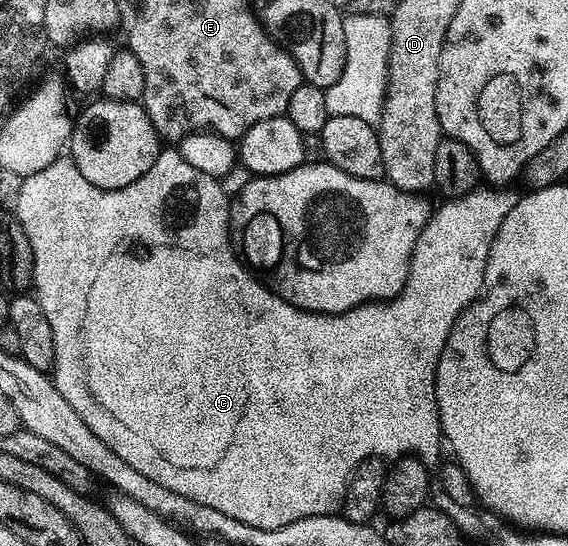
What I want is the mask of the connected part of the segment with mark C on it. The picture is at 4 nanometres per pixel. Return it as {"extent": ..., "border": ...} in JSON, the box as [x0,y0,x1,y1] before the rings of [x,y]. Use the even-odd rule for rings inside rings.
{"extent":[16,148,519,529],"border":[[[166,148],[159,152],[156,163],[152,163],[152,167],[148,167],[148,171],[144,171],[144,175],[140,175],[140,179],[136,179],[136,183],[128,183],[128,187],[123,189],[101,189],[92,183],[88,183],[88,179],[84,179],[84,175],[80,175],[80,167],[76,167],[76,163],[66,155],[58,157],[48,167],[36,171],[19,184],[22,186],[18,189],[18,217],[16,217],[16,221],[17,224],[24,227],[24,235],[28,235],[28,243],[32,247],[32,255],[34,256],[34,284],[32,289],[37,296],[40,307],[44,307],[44,316],[48,318],[48,323],[52,327],[52,343],[54,344],[52,380],[54,386],[60,391],[60,395],[64,395],[64,399],[68,399],[68,403],[72,403],[76,415],[80,415],[80,419],[84,419],[84,423],[88,423],[88,427],[92,432],[101,441],[108,443],[108,447],[112,447],[112,451],[116,451],[116,455],[120,455],[120,459],[124,459],[124,463],[128,463],[128,467],[136,467],[136,471],[140,471],[140,475],[148,475],[148,479],[156,479],[156,483],[160,483],[160,487],[168,487],[168,491],[176,491],[176,495],[184,495],[184,499],[204,503],[204,507],[213,507],[215,511],[224,511],[224,515],[232,515],[232,519],[240,519],[240,523],[248,523],[248,527],[260,527],[261,529],[288,527],[288,523],[296,523],[296,519],[337,514],[342,508],[343,499],[346,498],[346,485],[350,482],[352,470],[361,461],[367,461],[370,457],[397,459],[413,455],[421,457],[427,467],[437,466],[440,461],[438,456],[441,455],[442,449],[444,453],[442,424],[440,423],[438,400],[436,399],[436,367],[438,366],[438,360],[448,343],[448,335],[452,331],[456,319],[462,314],[462,310],[468,308],[483,292],[486,284],[486,264],[492,247],[492,239],[496,239],[496,231],[500,231],[500,223],[508,215],[508,211],[512,211],[512,207],[519,199],[519,194],[517,192],[509,193],[511,190],[506,187],[479,187],[459,197],[443,200],[442,209],[435,208],[431,212],[430,222],[426,224],[424,231],[420,231],[420,239],[416,239],[416,247],[412,251],[412,259],[410,260],[410,274],[404,283],[402,292],[389,299],[367,301],[343,313],[310,313],[306,309],[297,309],[292,303],[280,299],[280,295],[273,293],[266,284],[251,273],[240,260],[238,254],[234,252],[234,245],[230,241],[231,198],[228,193],[226,197],[225,191],[222,190],[223,182],[212,175],[204,175],[204,171],[196,171],[196,167],[192,167],[192,163],[188,163],[188,159],[184,159],[184,155],[178,152],[177,148]]]}

